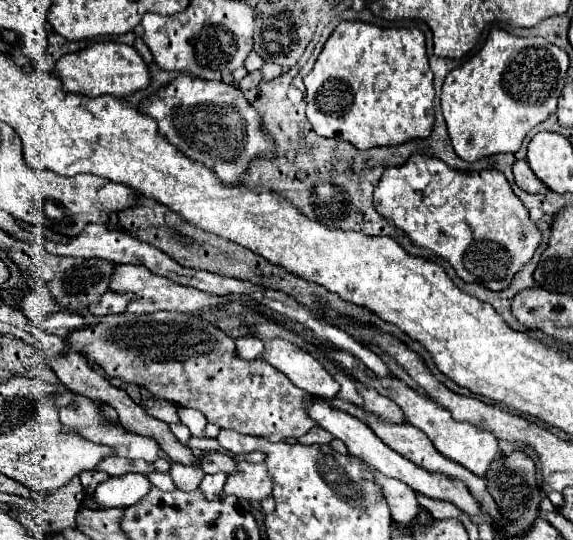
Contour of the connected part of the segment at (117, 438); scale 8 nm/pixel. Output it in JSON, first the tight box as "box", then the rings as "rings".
{"box":[60,395,160,463],"rings":[[[78,395],[74,399],[74,405],[72,407],[62,407],[60,409],[60,421],[62,421],[62,429],[64,431],[74,429],[80,435],[84,435],[84,439],[88,439],[88,441],[104,443],[104,445],[112,447],[114,453],[120,455],[120,457],[126,457],[126,459],[144,459],[148,463],[154,463],[160,457],[160,447],[158,447],[158,443],[154,439],[128,433],[128,431],[122,429],[122,425],[114,425],[110,421],[108,423],[102,423],[100,417],[98,417],[98,411],[96,411],[96,403],[92,403],[92,399],[88,399],[88,397]]]}

